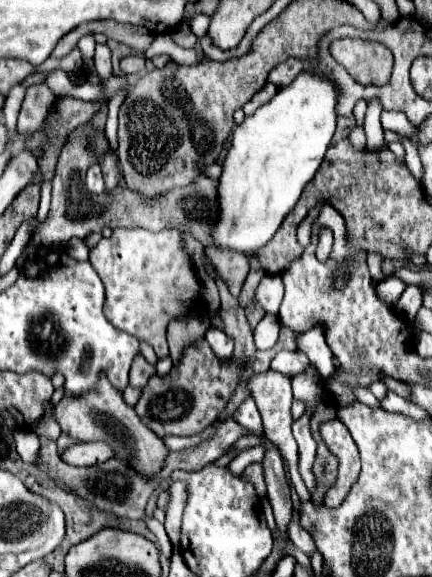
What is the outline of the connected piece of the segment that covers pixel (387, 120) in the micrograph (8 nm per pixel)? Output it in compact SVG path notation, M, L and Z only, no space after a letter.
M383 110L381 123L384 129L392 129L392 131L396 131L400 135L408 135L408 137L412 137L414 131L416 131L416 127L410 125L407 117L402 112Z

